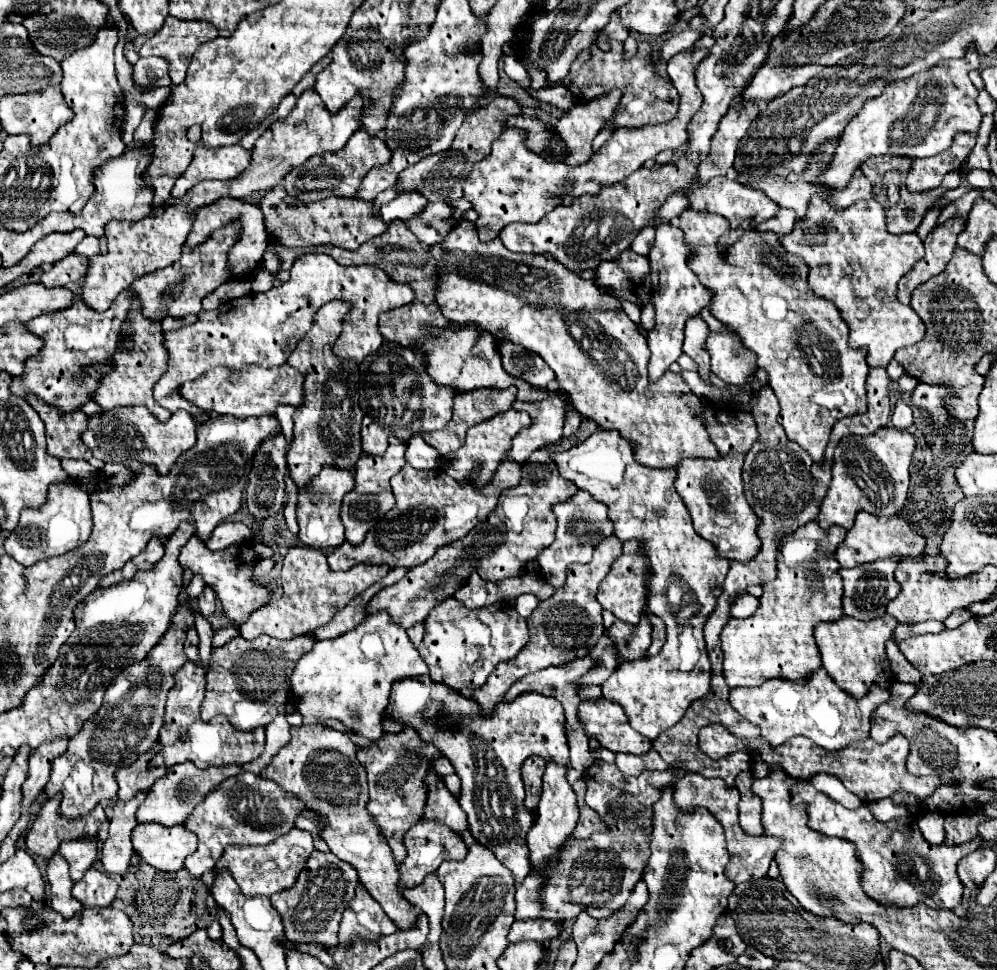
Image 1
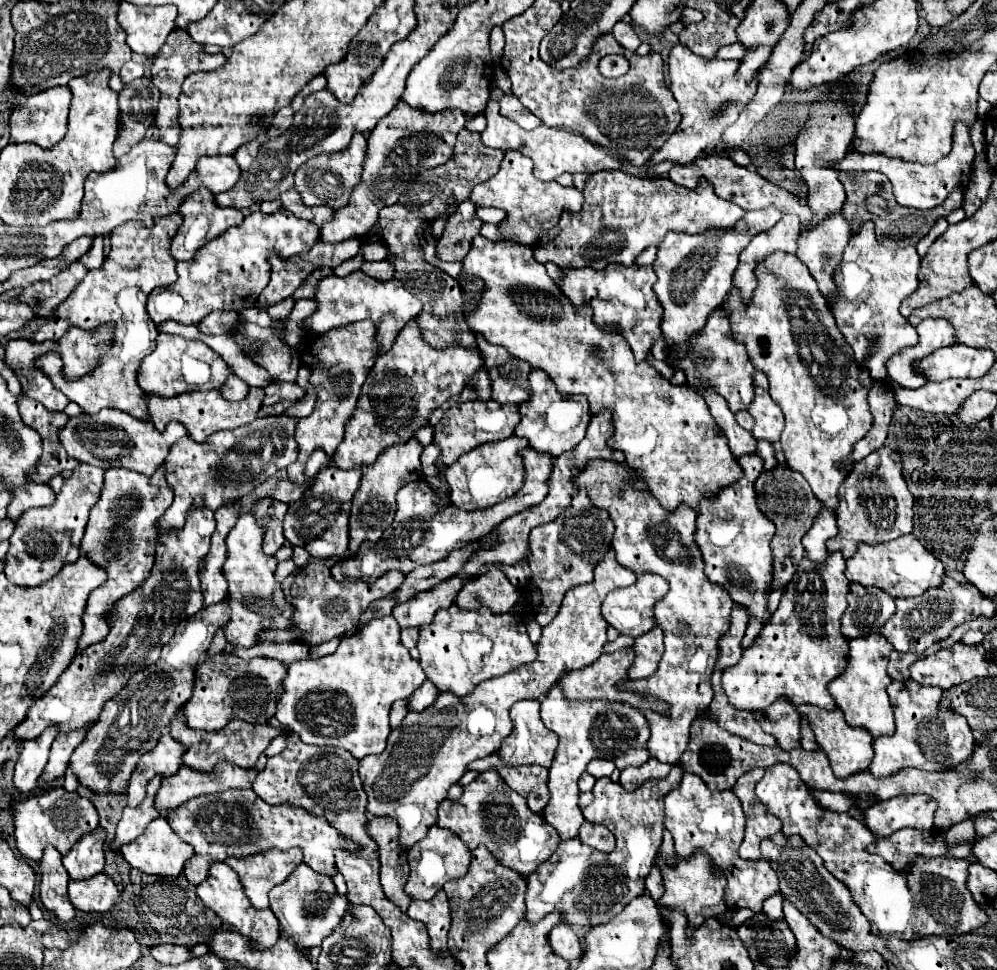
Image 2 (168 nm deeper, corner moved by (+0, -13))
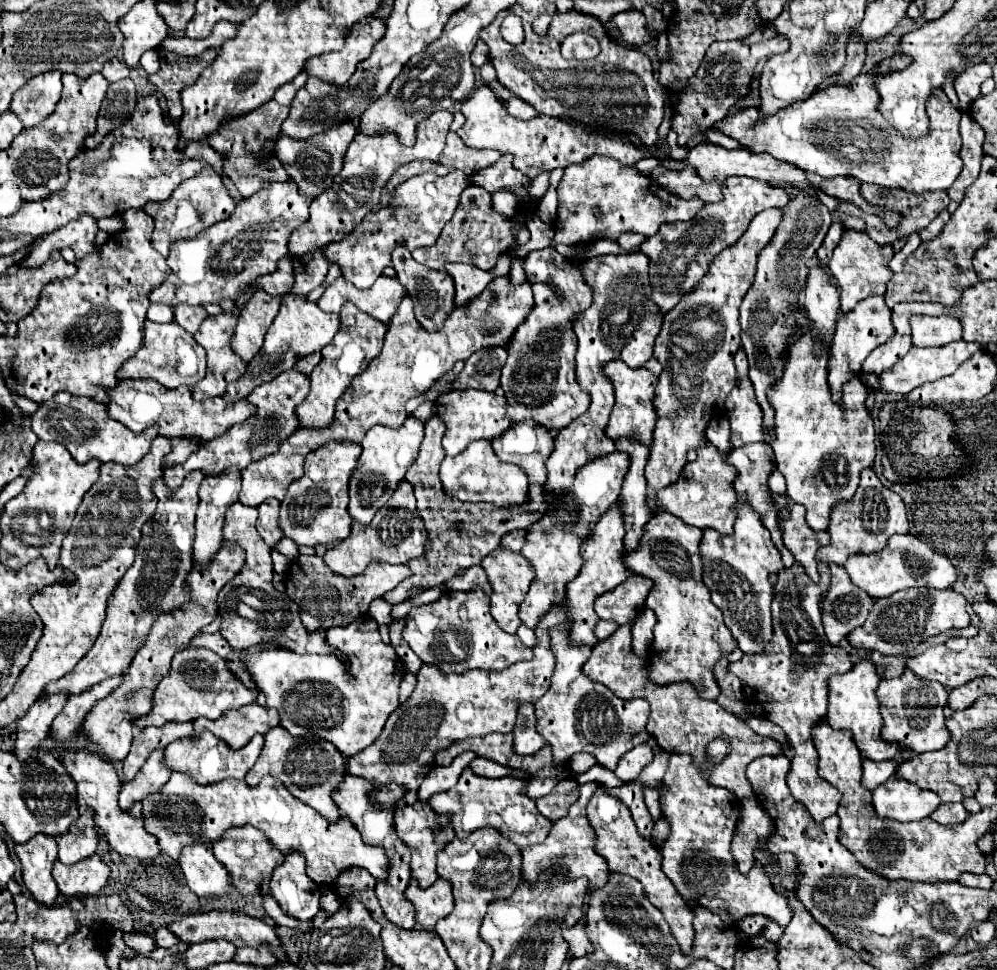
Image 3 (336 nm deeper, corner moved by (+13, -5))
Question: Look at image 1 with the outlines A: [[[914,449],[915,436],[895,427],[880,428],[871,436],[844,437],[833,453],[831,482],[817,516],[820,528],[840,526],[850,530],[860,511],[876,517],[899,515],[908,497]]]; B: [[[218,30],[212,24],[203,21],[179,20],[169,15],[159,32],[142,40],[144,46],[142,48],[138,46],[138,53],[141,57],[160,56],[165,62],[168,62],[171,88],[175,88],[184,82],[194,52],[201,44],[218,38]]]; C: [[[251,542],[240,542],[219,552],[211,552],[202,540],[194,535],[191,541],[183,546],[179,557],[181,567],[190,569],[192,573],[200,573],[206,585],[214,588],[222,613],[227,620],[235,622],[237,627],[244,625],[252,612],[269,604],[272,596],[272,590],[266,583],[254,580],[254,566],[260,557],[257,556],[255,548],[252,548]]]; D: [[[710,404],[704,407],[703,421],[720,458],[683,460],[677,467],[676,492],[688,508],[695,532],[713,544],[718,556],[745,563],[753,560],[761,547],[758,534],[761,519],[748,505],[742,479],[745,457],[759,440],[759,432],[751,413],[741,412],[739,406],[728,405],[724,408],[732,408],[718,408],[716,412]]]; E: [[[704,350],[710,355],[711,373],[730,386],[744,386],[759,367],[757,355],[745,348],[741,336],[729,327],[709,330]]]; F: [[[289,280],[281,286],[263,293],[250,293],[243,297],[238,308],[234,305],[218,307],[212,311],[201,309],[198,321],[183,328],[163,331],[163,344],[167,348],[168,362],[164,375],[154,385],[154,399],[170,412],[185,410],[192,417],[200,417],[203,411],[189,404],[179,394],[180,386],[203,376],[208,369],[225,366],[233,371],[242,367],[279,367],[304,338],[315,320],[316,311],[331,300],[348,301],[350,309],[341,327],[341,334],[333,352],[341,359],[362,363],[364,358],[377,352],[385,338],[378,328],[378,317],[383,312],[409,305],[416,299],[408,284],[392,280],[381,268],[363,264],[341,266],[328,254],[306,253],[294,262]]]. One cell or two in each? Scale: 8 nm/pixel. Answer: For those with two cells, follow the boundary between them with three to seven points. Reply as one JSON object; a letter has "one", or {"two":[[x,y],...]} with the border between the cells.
{"A":"one","B":"one","C":"one","D":"one","E":"one","F":"one"}

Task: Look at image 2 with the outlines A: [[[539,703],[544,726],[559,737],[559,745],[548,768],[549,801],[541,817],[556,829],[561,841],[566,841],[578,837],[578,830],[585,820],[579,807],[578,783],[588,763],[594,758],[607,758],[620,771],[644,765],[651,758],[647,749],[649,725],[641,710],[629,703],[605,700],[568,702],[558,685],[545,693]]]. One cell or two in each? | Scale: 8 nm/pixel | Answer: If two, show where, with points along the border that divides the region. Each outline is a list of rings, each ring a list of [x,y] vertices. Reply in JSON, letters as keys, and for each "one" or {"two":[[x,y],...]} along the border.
{"A":"one"}

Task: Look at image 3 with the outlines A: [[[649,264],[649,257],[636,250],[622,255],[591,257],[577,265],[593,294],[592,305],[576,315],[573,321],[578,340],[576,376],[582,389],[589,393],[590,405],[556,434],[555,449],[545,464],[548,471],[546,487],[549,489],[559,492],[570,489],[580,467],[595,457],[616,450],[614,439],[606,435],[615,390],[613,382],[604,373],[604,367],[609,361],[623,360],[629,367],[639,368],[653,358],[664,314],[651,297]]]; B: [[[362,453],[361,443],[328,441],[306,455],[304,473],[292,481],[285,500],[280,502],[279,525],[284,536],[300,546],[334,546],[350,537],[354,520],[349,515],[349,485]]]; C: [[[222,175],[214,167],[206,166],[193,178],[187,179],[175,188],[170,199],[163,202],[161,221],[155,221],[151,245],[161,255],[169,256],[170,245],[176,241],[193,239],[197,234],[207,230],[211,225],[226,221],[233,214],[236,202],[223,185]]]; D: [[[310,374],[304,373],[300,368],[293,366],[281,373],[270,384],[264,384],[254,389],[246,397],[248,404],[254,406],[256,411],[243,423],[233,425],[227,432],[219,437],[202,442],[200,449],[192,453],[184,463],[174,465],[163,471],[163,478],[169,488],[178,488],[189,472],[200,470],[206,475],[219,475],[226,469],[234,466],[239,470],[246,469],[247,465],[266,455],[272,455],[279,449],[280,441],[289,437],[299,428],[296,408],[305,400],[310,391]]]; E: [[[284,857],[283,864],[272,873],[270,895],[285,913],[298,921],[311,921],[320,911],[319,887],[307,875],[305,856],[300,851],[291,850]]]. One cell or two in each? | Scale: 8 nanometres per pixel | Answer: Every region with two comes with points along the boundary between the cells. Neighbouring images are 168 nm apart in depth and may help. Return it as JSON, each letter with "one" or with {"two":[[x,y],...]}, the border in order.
{"A":"one","B":"one","C":"one","D":"one","E":"one"}

